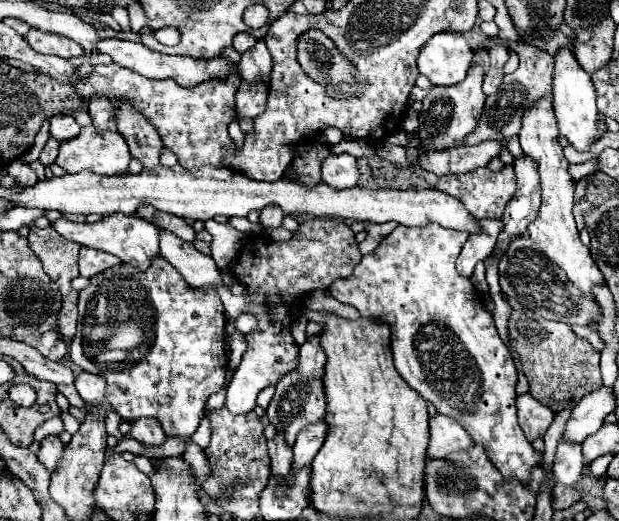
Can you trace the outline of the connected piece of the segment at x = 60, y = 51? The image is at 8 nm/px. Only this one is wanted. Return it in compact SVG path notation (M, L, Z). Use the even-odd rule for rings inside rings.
M30 29L24 39L28 41L28 45L38 51L38 53L44 53L44 55L58 55L58 57L64 57L64 59L70 59L70 57L80 57L84 51L78 43L70 41L68 37L62 37L62 35L56 35L56 33L46 33L46 31L38 31L38 29Z

